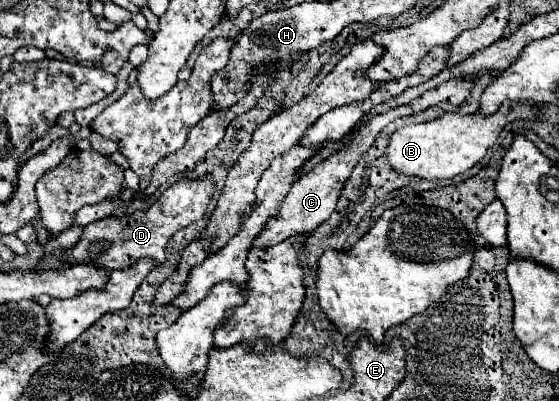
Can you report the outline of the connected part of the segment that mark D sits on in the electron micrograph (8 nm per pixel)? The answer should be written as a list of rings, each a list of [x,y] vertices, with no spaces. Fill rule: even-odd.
[[[210,176],[198,178],[198,180],[180,180],[176,184],[172,184],[170,188],[166,188],[160,198],[146,210],[136,210],[134,214],[124,214],[120,218],[104,218],[98,222],[92,222],[90,226],[84,228],[84,234],[80,238],[80,242],[70,248],[66,260],[68,262],[84,262],[84,264],[94,264],[106,270],[124,270],[128,266],[132,266],[136,260],[140,260],[142,256],[150,256],[154,258],[158,264],[162,264],[166,260],[166,244],[168,240],[182,228],[186,228],[188,224],[202,220],[206,214],[206,208],[212,200],[212,192],[214,192],[214,180]],[[98,240],[106,240],[110,242],[110,248],[104,250],[100,256],[90,258],[90,244],[98,242]]]

